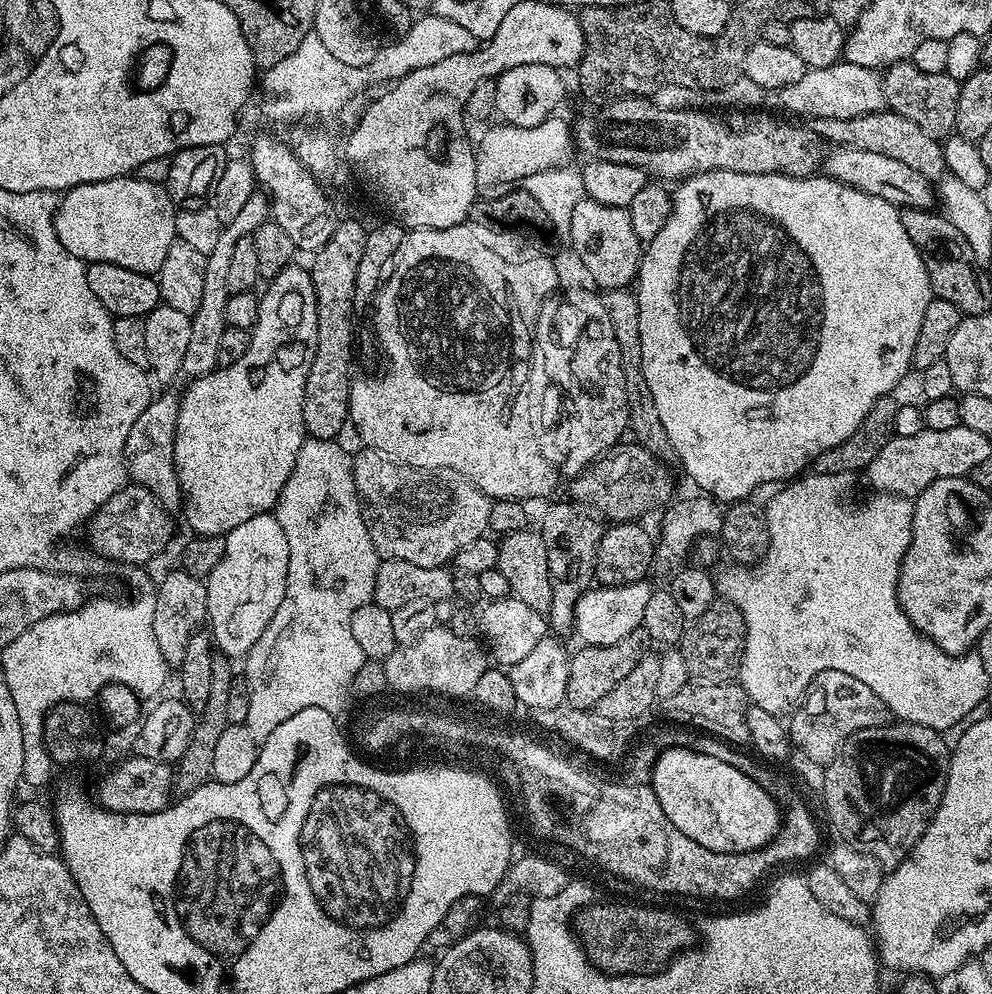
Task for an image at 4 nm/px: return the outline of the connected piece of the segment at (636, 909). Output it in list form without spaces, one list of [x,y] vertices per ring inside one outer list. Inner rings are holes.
[[[599,902],[576,913],[574,931],[591,964],[610,976],[650,976],[662,972],[693,943],[692,932],[694,936],[694,928],[676,912],[643,908],[640,904]]]

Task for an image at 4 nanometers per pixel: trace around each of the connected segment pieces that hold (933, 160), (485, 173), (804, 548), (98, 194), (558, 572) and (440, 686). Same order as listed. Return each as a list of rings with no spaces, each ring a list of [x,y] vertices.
[[[881,110],[862,114],[858,118],[822,118],[812,120],[810,131],[821,141],[833,140],[833,145],[858,150],[874,150],[874,154],[886,154],[886,158],[894,158],[897,162],[918,170],[918,174],[927,180],[935,181],[940,171],[945,171],[944,150],[937,137],[926,134],[910,118],[902,118],[894,110]]]
[[[560,114],[547,116],[538,126],[514,126],[503,122],[493,123],[475,141],[476,150],[476,186],[477,189],[496,188],[499,184],[512,184],[523,182],[530,174],[545,172],[547,168],[563,168],[569,163],[568,155],[574,152],[574,132]]]
[[[811,474],[801,475],[783,486],[777,487],[776,492],[768,500],[768,505],[763,505],[764,516],[768,524],[768,548],[765,550],[762,566],[755,574],[744,576],[736,585],[735,577],[724,576],[720,583],[725,590],[735,591],[738,598],[738,610],[746,622],[746,642],[744,643],[744,657],[740,663],[738,683],[748,695],[749,701],[755,707],[762,710],[770,710],[777,714],[787,713],[795,709],[796,705],[804,698],[810,682],[822,670],[842,670],[842,674],[850,674],[862,682],[872,686],[875,692],[879,692],[882,702],[887,706],[889,713],[897,721],[909,724],[921,724],[927,728],[943,730],[960,722],[968,714],[973,706],[972,697],[972,664],[963,655],[949,656],[933,640],[927,640],[923,634],[915,628],[906,618],[906,614],[900,605],[900,596],[896,587],[900,584],[902,565],[908,555],[908,547],[912,542],[912,523],[914,522],[914,503],[897,498],[892,492],[877,491],[861,508],[851,508],[844,504],[844,495],[848,492],[849,477],[845,474]]]
[[[135,175],[119,176],[102,182],[86,182],[73,188],[59,197],[56,206],[56,233],[58,242],[70,250],[79,260],[88,264],[110,262],[126,270],[159,273],[162,262],[176,238],[177,205],[168,197],[165,185],[137,180]]]
[[[575,502],[567,503],[550,505],[538,525],[540,537],[546,542],[546,558],[552,579],[552,597],[546,619],[553,629],[573,627],[576,603],[594,584],[596,551],[605,529],[605,525],[591,511]]]
[[[446,626],[426,630],[422,638],[409,644],[401,644],[382,661],[386,670],[386,682],[396,692],[437,692],[440,696],[471,697],[478,678],[490,666],[489,657],[476,638],[454,634]]]

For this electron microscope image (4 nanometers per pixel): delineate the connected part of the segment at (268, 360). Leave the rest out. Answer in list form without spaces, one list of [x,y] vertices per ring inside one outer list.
[[[296,267],[283,268],[277,276],[267,281],[265,288],[268,289],[262,292],[262,307],[256,319],[256,325],[250,329],[252,337],[246,354],[242,354],[242,358],[238,358],[238,362],[234,362],[230,366],[217,367],[215,372],[195,377],[189,383],[192,385],[180,396],[180,409],[178,410],[176,437],[174,438],[174,462],[176,463],[180,489],[184,495],[182,516],[188,519],[189,526],[193,528],[191,531],[195,535],[225,537],[236,526],[249,521],[255,515],[271,513],[280,502],[280,495],[286,486],[286,478],[290,478],[298,450],[304,445],[306,433],[302,418],[302,402],[306,394],[306,378],[310,374],[310,366],[314,362],[314,350],[318,342],[318,310],[316,309],[316,295],[314,294],[311,271],[307,267]]]

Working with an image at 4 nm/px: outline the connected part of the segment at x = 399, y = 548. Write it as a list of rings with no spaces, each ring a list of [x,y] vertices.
[[[364,446],[361,449],[360,453],[352,456],[356,497],[360,500],[370,538],[381,558],[410,562],[414,566],[442,568],[455,561],[462,546],[470,546],[470,542],[489,531],[493,501],[485,492],[475,488],[465,476],[443,470],[411,468],[409,464],[399,463],[376,448]]]

